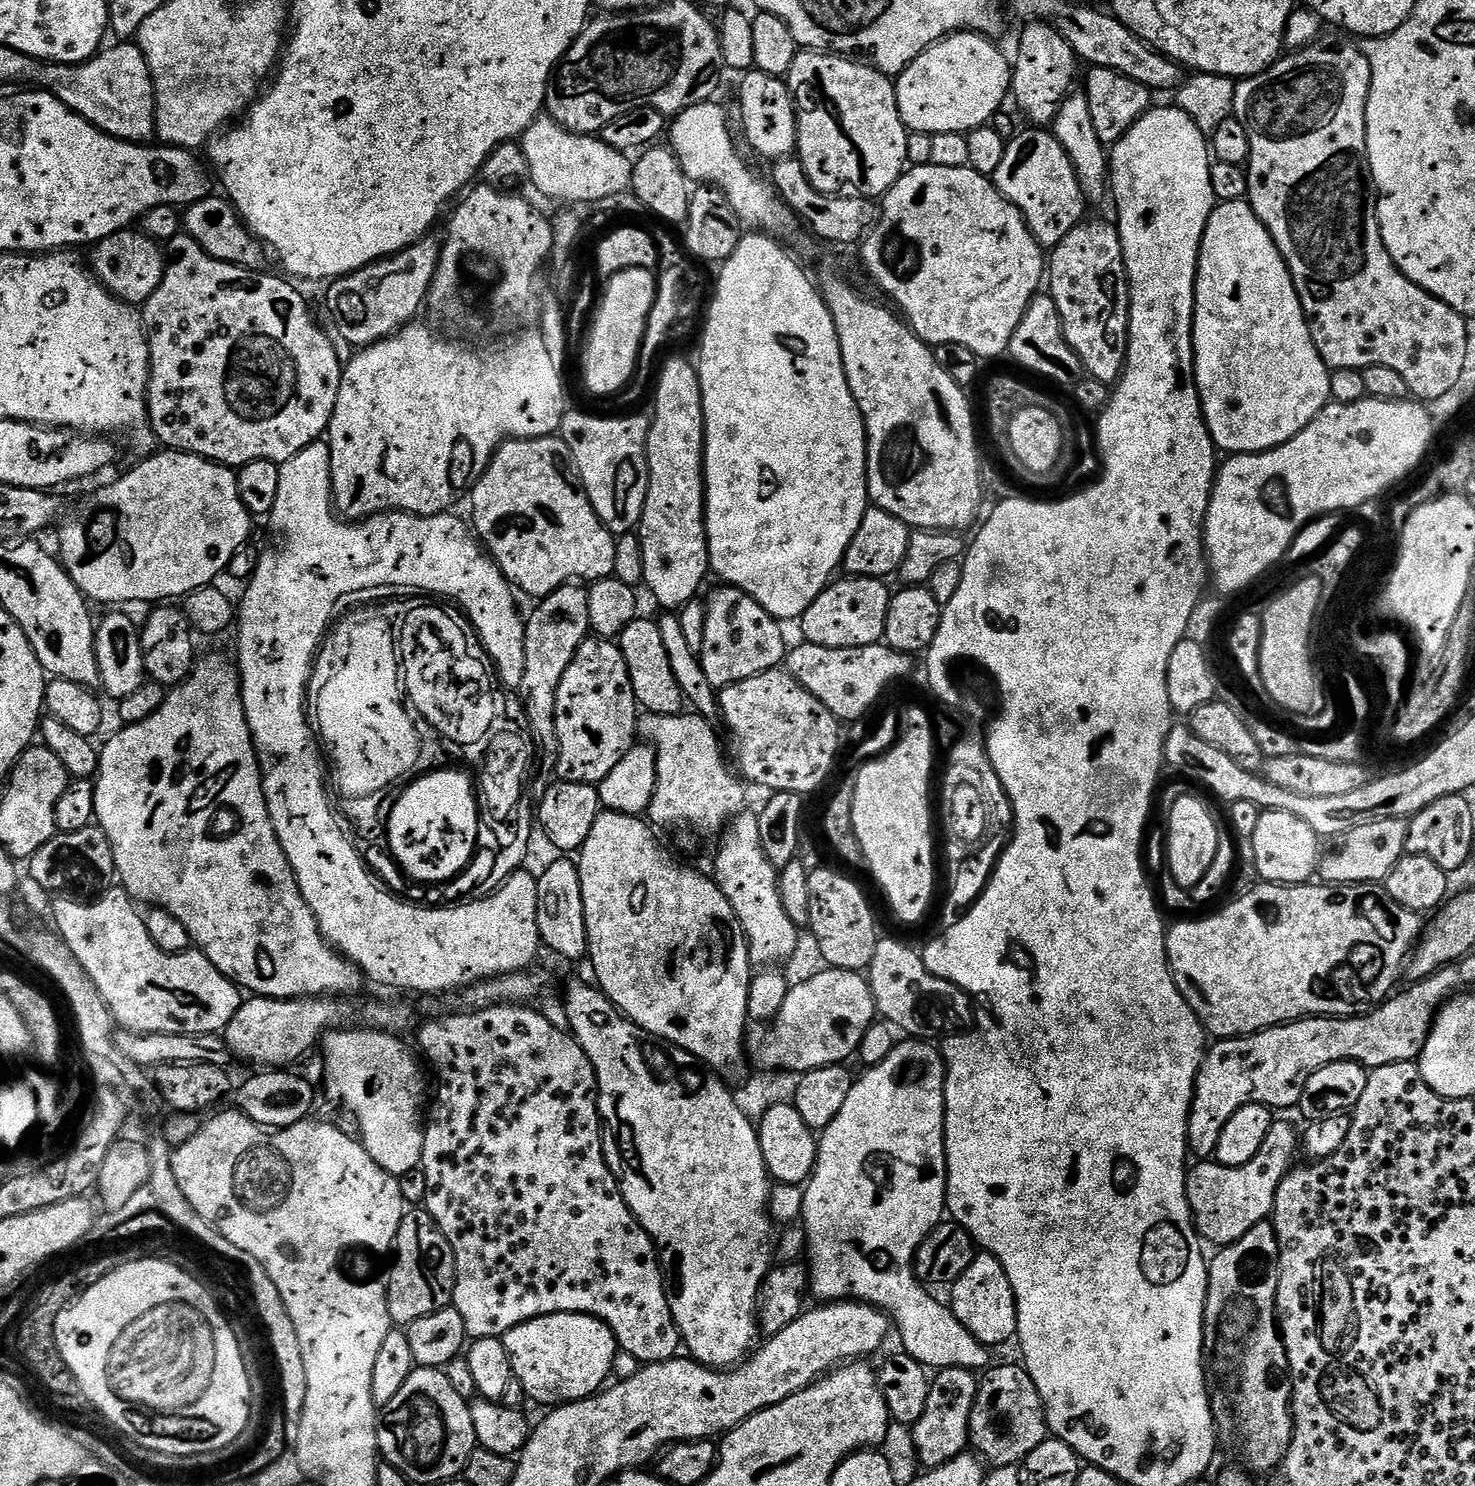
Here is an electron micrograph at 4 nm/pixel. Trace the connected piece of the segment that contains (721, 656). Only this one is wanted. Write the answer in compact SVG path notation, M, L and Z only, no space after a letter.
M720 586L712 597L707 597L706 630L698 655L712 687L727 688L729 684L779 669L786 660L784 632L780 628L783 628L781 621L762 610L741 588Z

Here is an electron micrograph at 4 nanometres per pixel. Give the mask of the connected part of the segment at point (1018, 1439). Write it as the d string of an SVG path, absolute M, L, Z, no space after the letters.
M1000 1364L997 1368L989 1367L979 1377L974 1410L970 1414L970 1444L989 1465L997 1468L1019 1465L1049 1436L1044 1403L1023 1366Z

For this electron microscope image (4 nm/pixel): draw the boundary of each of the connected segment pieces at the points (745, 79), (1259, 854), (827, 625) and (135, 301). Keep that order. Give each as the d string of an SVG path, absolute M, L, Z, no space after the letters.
M755 68L749 69L741 77L740 112L744 126L744 136L748 144L768 162L782 160L793 155L796 147L796 109L787 83L779 76L768 75Z
M1261 811L1260 816L1256 820L1256 825L1252 828L1252 860L1256 863L1256 872L1260 875L1261 881L1270 884L1307 884L1317 875L1316 867L1320 861L1320 849L1322 847L1321 837L1314 834L1314 830L1310 830L1310 826L1306 826L1306 822L1302 822L1302 818L1294 818L1294 814L1286 814L1285 812L1265 812Z
M848 576L844 580L840 579L833 579L800 615L798 627L804 635L801 637L814 646L830 646L834 650L881 643L886 630L886 614L893 598L893 593L888 592L884 585L887 583L874 576Z
M125 230L110 234L110 238L98 241L91 249L90 268L97 280L125 304L143 306L158 290L164 277L166 252L157 241L151 240L140 230Z

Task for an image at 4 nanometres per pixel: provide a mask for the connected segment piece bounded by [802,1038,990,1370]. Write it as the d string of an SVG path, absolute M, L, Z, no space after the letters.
M904 1038L897 1043L894 1050L890 1050L890 1058L871 1065L864 1077L857 1079L850 1090L850 1098L838 1110L838 1118L830 1122L819 1133L818 1147L816 1149L816 1165L808 1183L803 1185L804 1190L804 1215L802 1227L806 1234L806 1256L810 1261L810 1292L816 1295L820 1302L848 1302L856 1301L862 1304L871 1304L873 1308L880 1309L889 1321L900 1331L900 1340L903 1351L915 1358L928 1370L942 1368L971 1368L984 1370L989 1367L989 1349L980 1344L962 1322L958 1322L951 1307L940 1300L935 1300L929 1289L916 1279L916 1252L922 1242L945 1219L946 1205L948 1202L948 1155L944 1149L944 1073L946 1065L941 1049L919 1038Z

